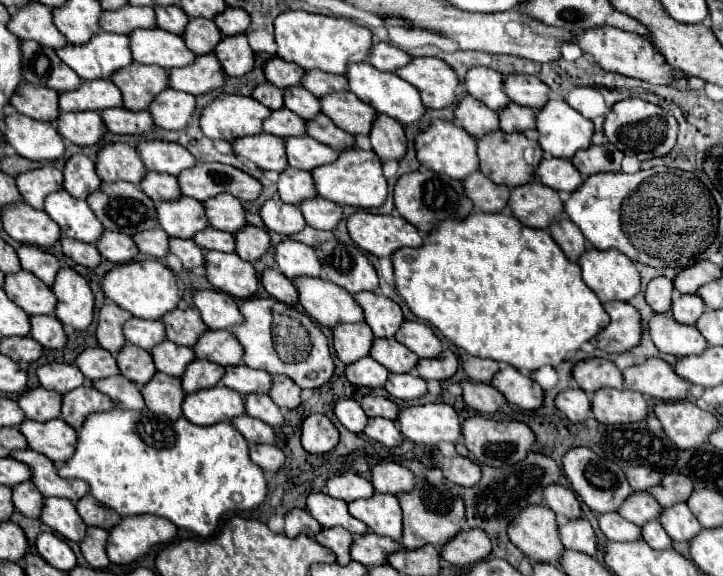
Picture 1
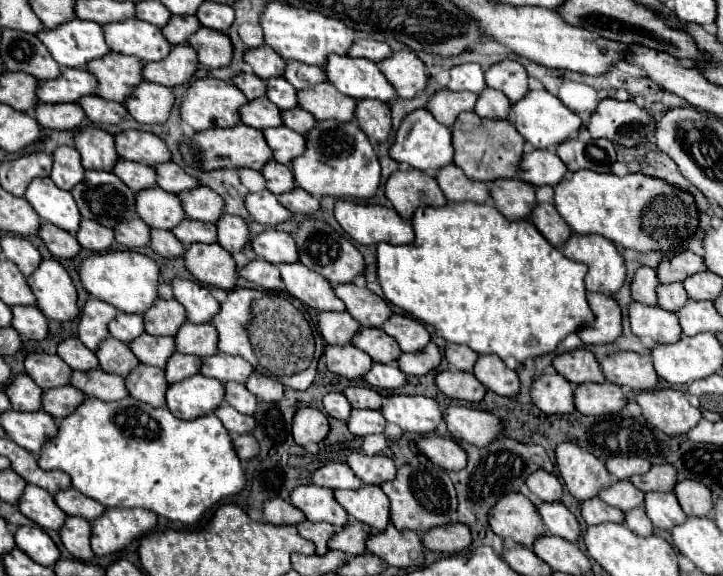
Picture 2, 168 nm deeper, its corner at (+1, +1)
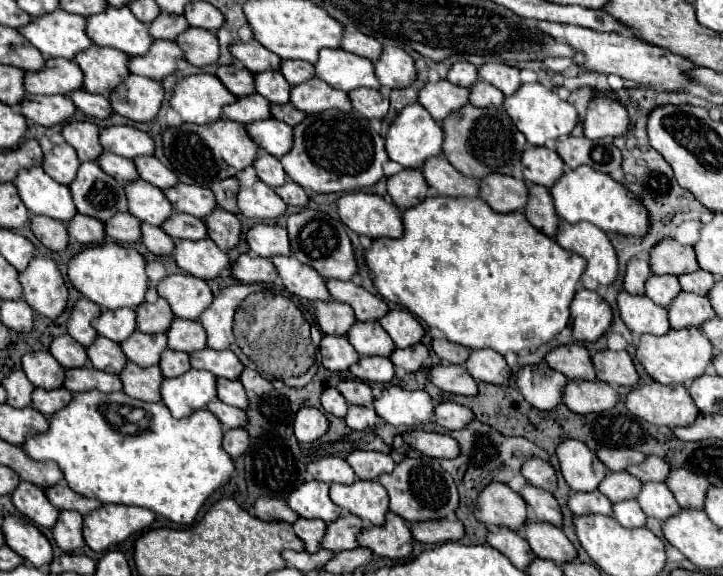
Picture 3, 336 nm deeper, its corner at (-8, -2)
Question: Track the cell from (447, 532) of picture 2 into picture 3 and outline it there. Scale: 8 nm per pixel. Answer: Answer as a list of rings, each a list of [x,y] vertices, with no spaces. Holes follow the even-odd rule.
[[[423,520],[411,524],[411,534],[415,540],[425,544],[443,544],[459,540],[465,532],[459,520]]]

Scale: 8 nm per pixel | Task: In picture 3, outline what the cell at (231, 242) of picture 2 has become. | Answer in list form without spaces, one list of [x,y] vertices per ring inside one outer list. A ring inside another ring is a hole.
[[[215,208],[209,216],[205,216],[205,226],[209,228],[209,238],[223,250],[231,250],[239,242],[241,224],[239,218],[223,208]]]

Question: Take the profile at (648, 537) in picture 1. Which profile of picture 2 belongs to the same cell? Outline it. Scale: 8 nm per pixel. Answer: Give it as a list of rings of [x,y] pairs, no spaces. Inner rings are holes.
[[[642,507],[628,511],[624,525],[626,525],[630,531],[634,531],[636,535],[640,535],[640,537],[648,537],[648,535],[654,533],[654,525],[652,525],[652,521],[648,521],[648,515],[644,513]]]

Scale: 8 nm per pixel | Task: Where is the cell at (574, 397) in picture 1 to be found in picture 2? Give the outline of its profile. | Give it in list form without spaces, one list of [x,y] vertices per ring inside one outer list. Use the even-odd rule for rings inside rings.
[[[550,371],[532,385],[532,401],[550,415],[566,415],[574,411],[574,387],[558,373]]]

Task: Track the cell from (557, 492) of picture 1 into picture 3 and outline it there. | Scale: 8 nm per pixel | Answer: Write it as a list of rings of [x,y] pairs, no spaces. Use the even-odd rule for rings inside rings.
[[[541,458],[525,460],[521,474],[527,478],[527,482],[531,482],[533,486],[543,488],[547,492],[553,492],[557,488],[557,476],[555,476],[553,466]]]

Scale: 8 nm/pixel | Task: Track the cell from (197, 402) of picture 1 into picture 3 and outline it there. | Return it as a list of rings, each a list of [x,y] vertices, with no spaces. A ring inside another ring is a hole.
[[[189,370],[177,378],[163,378],[161,400],[173,418],[185,418],[217,398],[215,376],[201,370]]]

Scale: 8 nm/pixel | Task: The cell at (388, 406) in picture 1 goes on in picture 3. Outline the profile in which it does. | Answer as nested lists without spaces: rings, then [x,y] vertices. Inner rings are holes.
[[[343,380],[337,384],[337,390],[343,394],[343,398],[349,404],[359,404],[359,406],[371,406],[373,404],[371,388],[361,380]]]

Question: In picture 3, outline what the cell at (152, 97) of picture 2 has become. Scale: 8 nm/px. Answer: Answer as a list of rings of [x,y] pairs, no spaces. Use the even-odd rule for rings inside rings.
[[[131,74],[129,80],[123,80],[109,92],[109,102],[113,112],[133,122],[149,122],[157,116],[163,96],[163,88],[157,80]]]

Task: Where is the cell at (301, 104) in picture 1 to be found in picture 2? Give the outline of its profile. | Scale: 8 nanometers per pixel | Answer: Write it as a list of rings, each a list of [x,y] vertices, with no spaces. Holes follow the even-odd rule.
[[[274,77],[268,83],[268,99],[278,105],[278,109],[294,109],[298,107],[296,101],[296,89],[284,79],[284,77]]]

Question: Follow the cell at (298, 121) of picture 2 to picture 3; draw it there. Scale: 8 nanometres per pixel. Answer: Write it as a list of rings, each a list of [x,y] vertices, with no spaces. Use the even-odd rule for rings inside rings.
[[[287,102],[287,104],[271,104],[271,116],[277,118],[277,120],[283,120],[289,126],[295,126],[305,118],[305,114],[301,110],[297,110],[291,102]]]

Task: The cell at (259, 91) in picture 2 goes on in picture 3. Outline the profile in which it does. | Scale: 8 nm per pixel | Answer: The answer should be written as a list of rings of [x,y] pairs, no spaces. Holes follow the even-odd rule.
[[[219,66],[215,76],[223,82],[225,88],[229,88],[229,92],[233,96],[247,96],[251,92],[255,92],[253,86],[253,74],[247,68],[237,68],[237,66]]]

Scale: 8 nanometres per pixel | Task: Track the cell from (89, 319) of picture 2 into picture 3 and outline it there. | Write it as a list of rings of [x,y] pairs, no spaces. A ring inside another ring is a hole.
[[[79,298],[75,302],[75,306],[73,306],[73,310],[71,310],[69,320],[67,320],[67,332],[69,332],[69,336],[73,340],[77,340],[79,344],[89,346],[95,340],[95,336],[97,336],[97,332],[91,326],[91,320],[95,316],[99,316],[99,312],[101,310],[99,310],[97,304],[93,304],[91,300]]]

